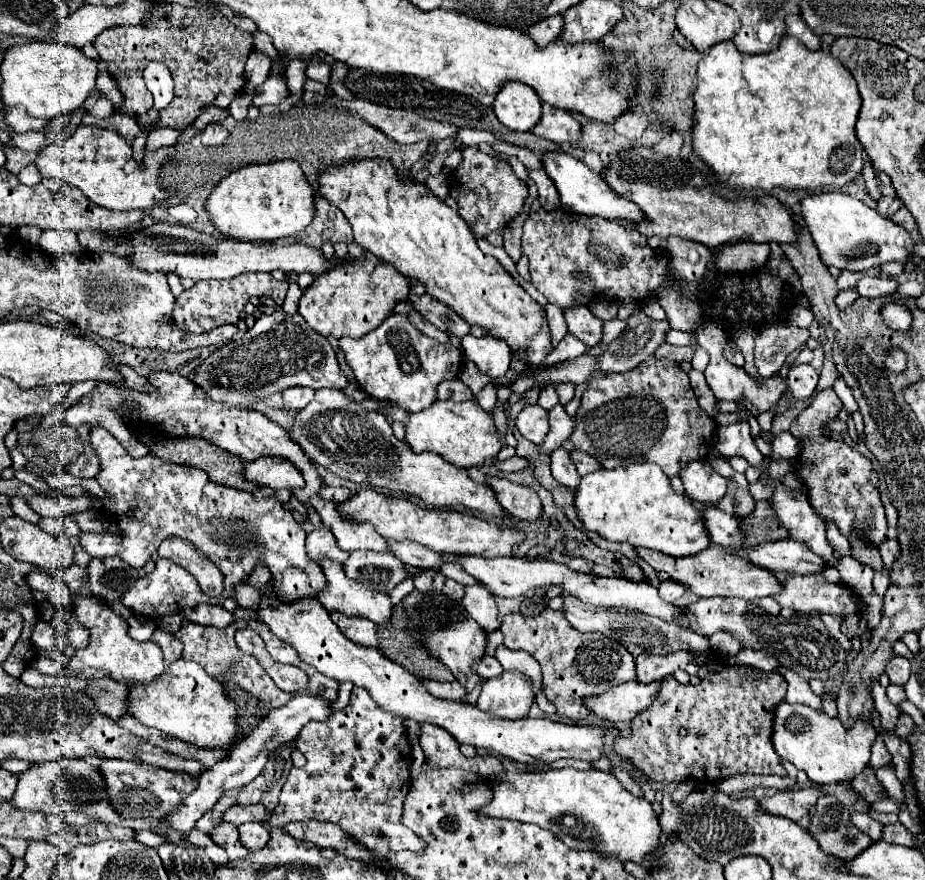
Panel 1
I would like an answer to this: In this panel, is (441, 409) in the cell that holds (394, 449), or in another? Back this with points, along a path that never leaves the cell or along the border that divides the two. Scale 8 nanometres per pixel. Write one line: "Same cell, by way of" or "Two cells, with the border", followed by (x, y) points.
Two cells, with the border (405, 441), (410, 444), (414, 452), (435, 452), (442, 456), (442, 458), (445, 458), (446, 462), (451, 462), (454, 466), (461, 469), (466, 469)

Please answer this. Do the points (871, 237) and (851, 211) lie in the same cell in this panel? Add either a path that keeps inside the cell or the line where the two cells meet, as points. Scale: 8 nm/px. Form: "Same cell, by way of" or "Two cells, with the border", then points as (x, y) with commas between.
Same cell, by way of (854, 230)

